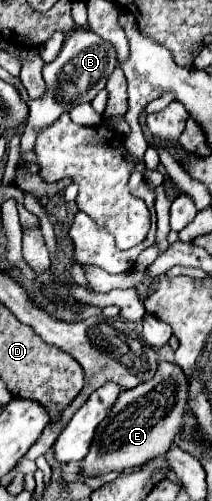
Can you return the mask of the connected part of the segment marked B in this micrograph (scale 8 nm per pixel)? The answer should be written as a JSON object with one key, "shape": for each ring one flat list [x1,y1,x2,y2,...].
{"shape":[[78,28,76,32,72,32,66,38,58,58,54,62,46,64,42,70,44,82,46,82,44,96,28,102,30,116,26,120,24,134,20,140,20,154,32,152,34,138,38,138,38,132,42,132,42,128,48,128,50,124,54,124,54,120,58,120,58,116,62,116,62,112,70,112,74,106,90,102,106,86,106,80,114,68,116,68,116,50,110,42,102,40,100,36,96,36,90,30]]}

